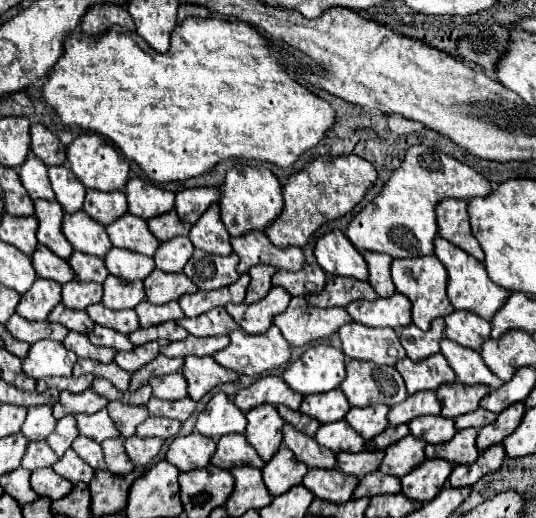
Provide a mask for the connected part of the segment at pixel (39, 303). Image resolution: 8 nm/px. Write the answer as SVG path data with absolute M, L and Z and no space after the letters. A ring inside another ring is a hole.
M36 279L32 287L22 295L16 313L28 321L44 321L48 313L60 303L62 287L56 281Z

